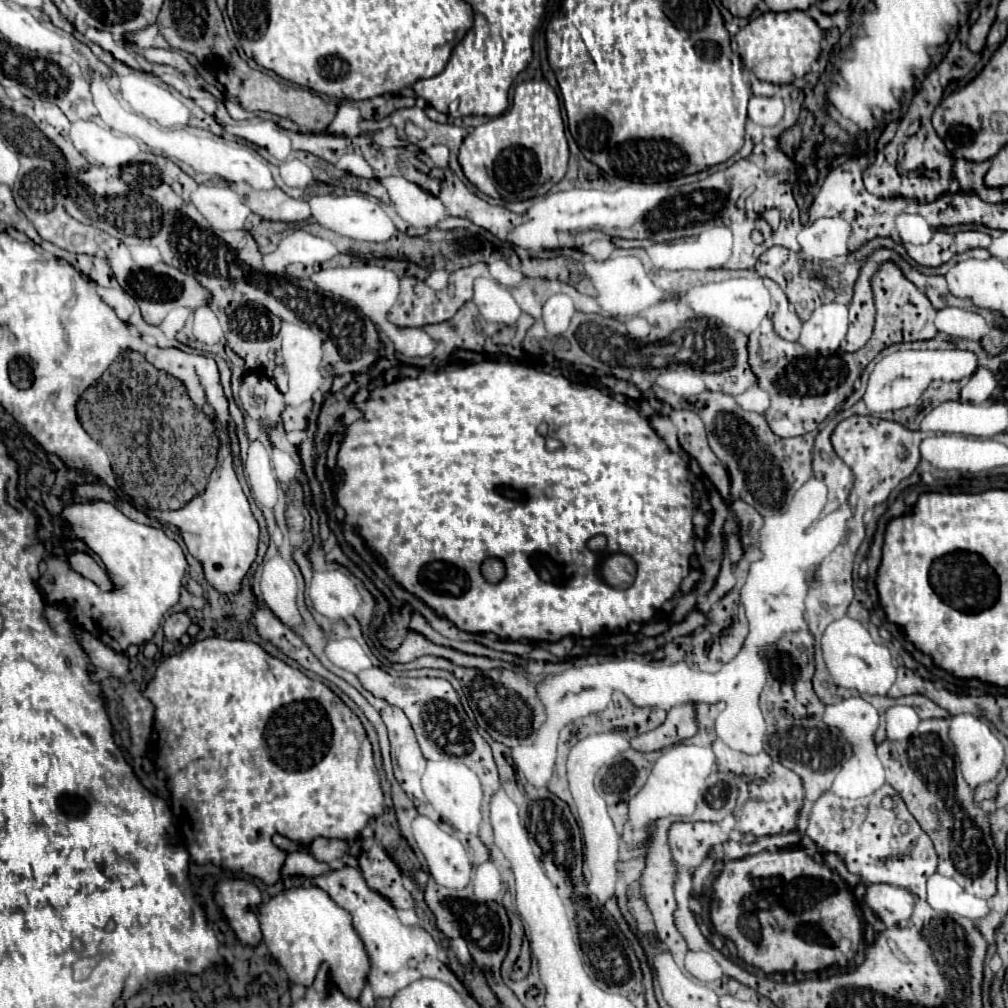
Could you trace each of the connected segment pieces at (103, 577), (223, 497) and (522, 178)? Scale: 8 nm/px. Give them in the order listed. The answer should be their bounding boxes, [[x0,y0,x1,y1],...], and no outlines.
[[70,554,112,590],[149,445,258,592],[460,80,568,202]]

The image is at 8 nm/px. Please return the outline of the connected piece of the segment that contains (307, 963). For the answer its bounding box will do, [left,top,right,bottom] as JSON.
[256,886,370,998]

